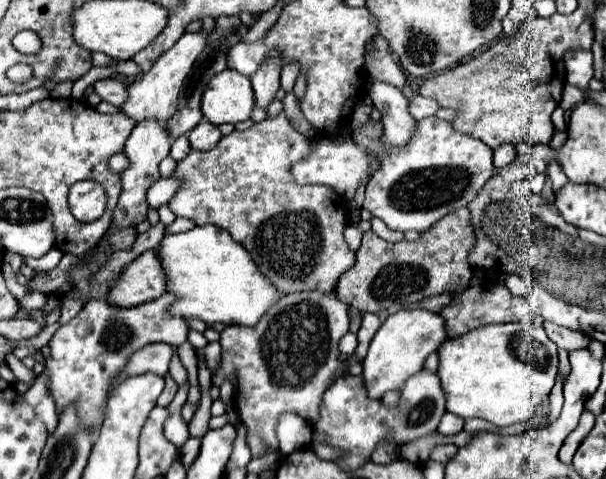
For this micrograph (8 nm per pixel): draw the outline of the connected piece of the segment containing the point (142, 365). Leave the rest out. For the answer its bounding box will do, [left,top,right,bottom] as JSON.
[112,343,172,385]

